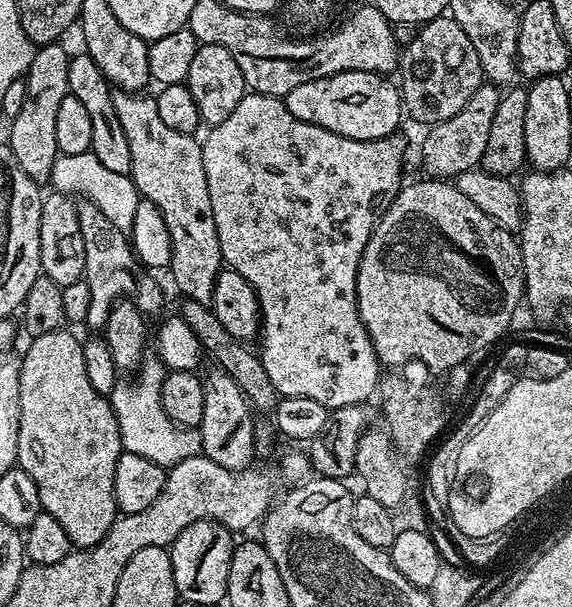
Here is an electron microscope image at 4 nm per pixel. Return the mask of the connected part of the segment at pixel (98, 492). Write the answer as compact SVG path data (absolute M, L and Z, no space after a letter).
M55 330L32 338L28 351L20 358L20 427L16 460L19 469L24 470L38 488L41 511L62 524L73 547L85 548L102 541L118 517L114 472L124 445L112 403L105 395L94 392L86 377L81 339L76 339L70 330Z

